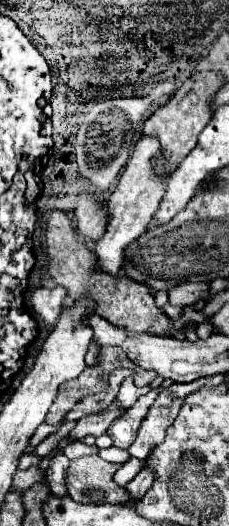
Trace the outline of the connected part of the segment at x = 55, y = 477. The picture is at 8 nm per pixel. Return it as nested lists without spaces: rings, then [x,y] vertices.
[[[55,456],[51,462],[49,462],[49,468],[47,468],[47,484],[51,488],[51,492],[55,496],[59,494],[67,494],[65,490],[65,472],[67,472],[67,466],[69,466],[69,458],[67,456]]]

